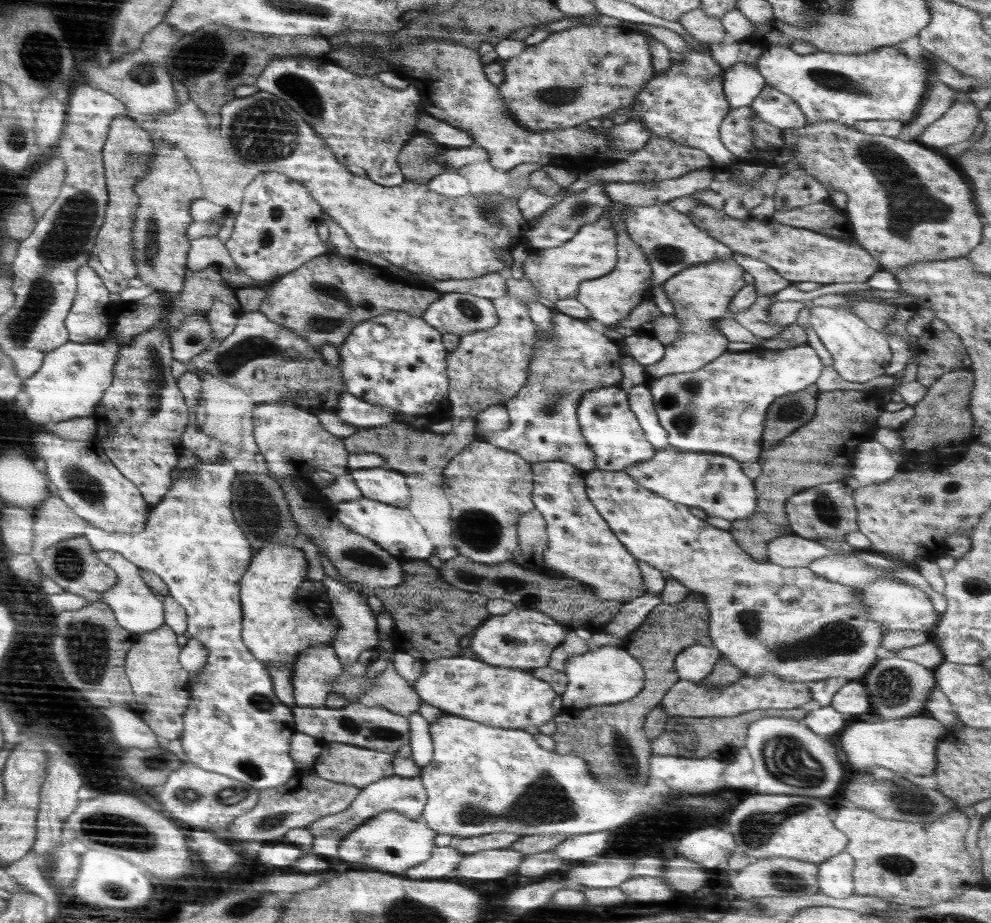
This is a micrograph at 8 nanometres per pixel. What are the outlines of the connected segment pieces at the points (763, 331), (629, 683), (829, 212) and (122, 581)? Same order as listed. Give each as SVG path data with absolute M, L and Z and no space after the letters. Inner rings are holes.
M774 293L757 297L756 302L748 309L734 313L733 319L740 326L761 338L768 339L776 336L780 333L780 329L768 321L768 308L774 304L772 298L774 298Z
M606 645L596 651L571 656L565 664L564 674L567 676L567 687L561 696L564 709L567 707L584 709L626 702L647 685L645 672L640 664L622 646Z
M822 203L778 212L775 210L773 219L781 224L796 228L806 228L836 238L836 240L850 240L855 238L852 223L849 221L847 211L841 210L835 205Z
M114 550L96 551L96 556L105 562L118 575L118 582L102 594L102 602L110 605L114 610L115 619L120 625L128 629L128 632L136 634L146 634L160 626L164 626L163 602L156 598L156 593L152 591L140 577L140 568L132 564L131 560L124 558Z

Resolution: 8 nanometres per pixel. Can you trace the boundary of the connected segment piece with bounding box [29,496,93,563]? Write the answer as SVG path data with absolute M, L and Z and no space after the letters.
M48 496L38 510L32 514L34 544L29 553L37 563L44 559L46 548L59 541L79 536L90 541L93 525L77 516L58 496Z

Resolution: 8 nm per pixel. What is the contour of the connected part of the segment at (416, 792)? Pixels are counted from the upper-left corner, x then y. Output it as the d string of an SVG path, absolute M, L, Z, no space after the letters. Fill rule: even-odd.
M396 774L378 780L360 789L360 793L347 809L336 814L326 815L316 819L308 826L308 832L312 834L312 852L320 854L320 856L336 856L338 854L338 846L344 840L344 836L348 836L350 832L356 830L360 824L376 818L380 812L386 810L394 810L398 814L404 814L408 820L418 820L423 816L424 806L427 800L427 792L421 782L419 776L414 778L404 778L404 776L396 776Z

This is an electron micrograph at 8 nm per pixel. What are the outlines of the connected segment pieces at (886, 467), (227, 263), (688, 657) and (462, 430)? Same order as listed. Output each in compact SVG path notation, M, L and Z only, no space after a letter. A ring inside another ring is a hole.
M874 438L858 446L853 464L851 476L844 483L854 491L863 486L892 479L899 470L899 464L892 460L889 451Z
M221 235L214 238L198 238L191 240L188 250L187 268L198 272L208 265L219 264L225 266L230 272L238 272L237 264L232 260Z
M694 644L684 648L675 658L675 672L682 680L700 682L704 680L720 660L720 652L713 646Z
M456 418L456 426L448 434L434 434L430 430L420 432L406 424L392 422L388 425L358 430L354 434L343 439L345 450L350 454L373 453L384 458L384 467L394 469L404 474L423 475L440 486L444 481L444 467L452 460L452 457L467 448L474 440L475 419Z

